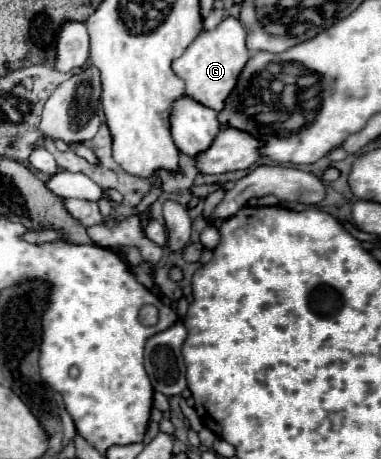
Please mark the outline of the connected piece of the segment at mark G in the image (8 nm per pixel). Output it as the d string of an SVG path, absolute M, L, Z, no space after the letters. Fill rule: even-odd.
M228 17L216 29L200 33L190 43L184 55L172 63L174 73L186 83L188 97L194 97L194 101L202 101L202 105L210 105L210 109L214 109L216 113L222 111L222 105L226 103L230 89L234 89L238 75L242 73L246 61L250 59L250 53L244 45L244 37L246 37L246 31L242 29L240 21L234 17Z

